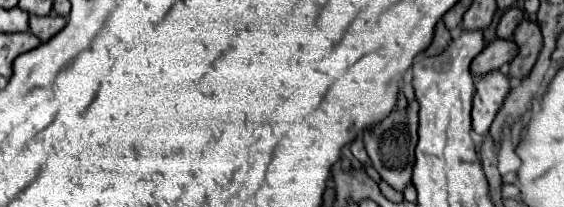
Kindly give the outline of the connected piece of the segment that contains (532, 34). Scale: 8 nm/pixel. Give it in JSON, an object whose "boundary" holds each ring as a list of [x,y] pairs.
{"boundary":[[[524,19],[516,27],[512,39],[518,45],[518,55],[510,63],[510,77],[524,79],[530,73],[530,69],[534,67],[534,63],[538,59],[538,53],[542,49],[542,35],[540,35],[538,23]]]}

